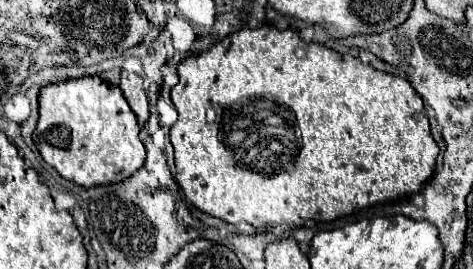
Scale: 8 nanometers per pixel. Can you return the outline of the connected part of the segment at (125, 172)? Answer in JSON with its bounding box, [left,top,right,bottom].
[34,76,146,188]

